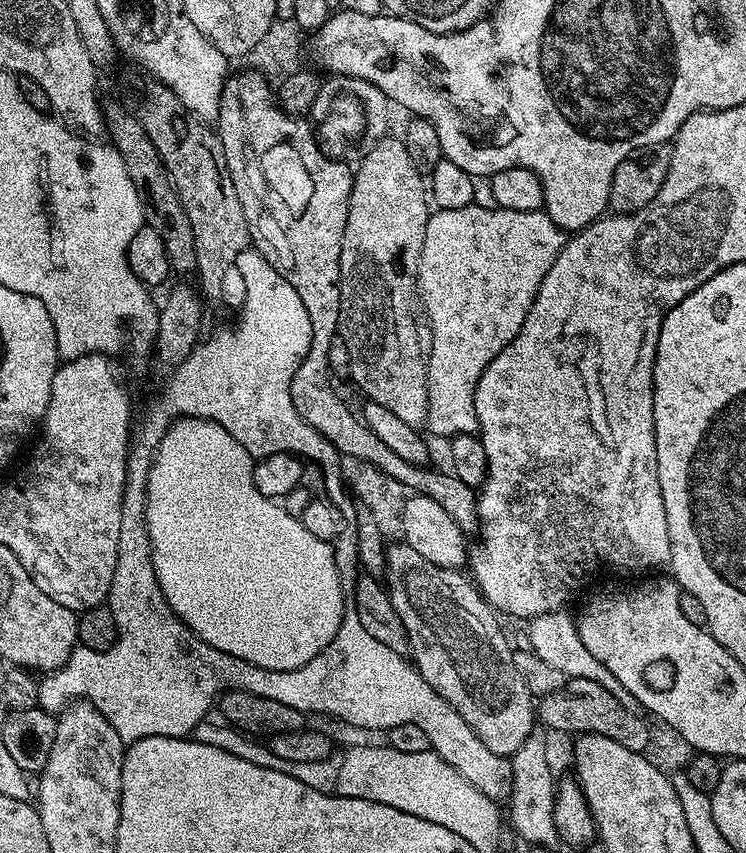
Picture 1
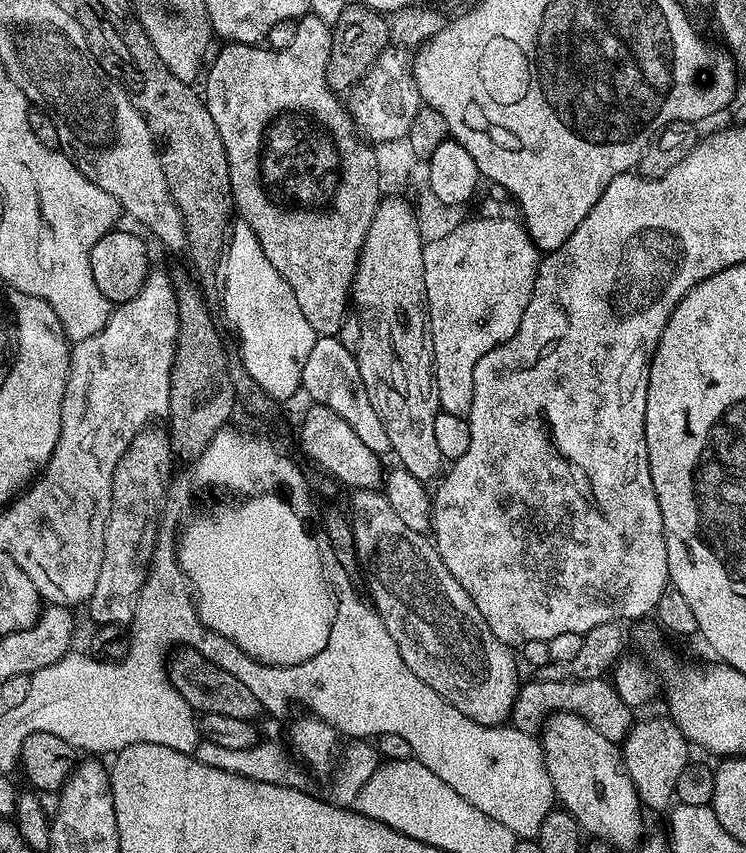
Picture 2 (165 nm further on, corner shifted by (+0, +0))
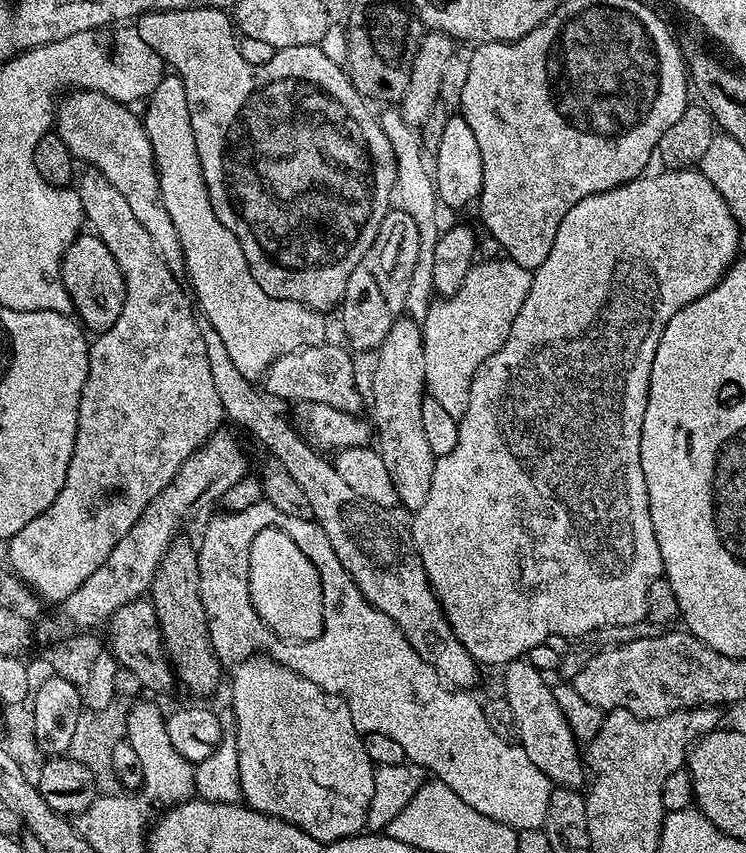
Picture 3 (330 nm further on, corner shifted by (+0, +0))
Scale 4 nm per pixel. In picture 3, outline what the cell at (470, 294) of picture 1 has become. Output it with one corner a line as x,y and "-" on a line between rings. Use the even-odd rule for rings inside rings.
507,258
488,260
485,264
473,263
465,281
454,295
437,299
429,306
429,312
422,321
424,334
424,353
426,354
426,378
424,387
427,395
434,398
454,417
466,414
466,406
470,406
470,386
478,366
486,362
500,349
508,337
509,326
518,318
518,310
522,310
522,302
526,302
526,294
530,290
532,272
518,266
518,262

